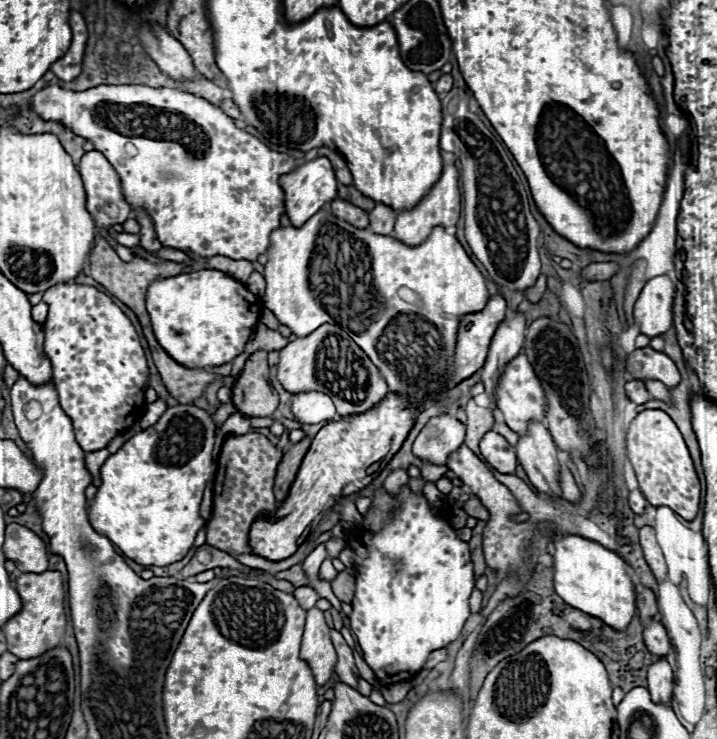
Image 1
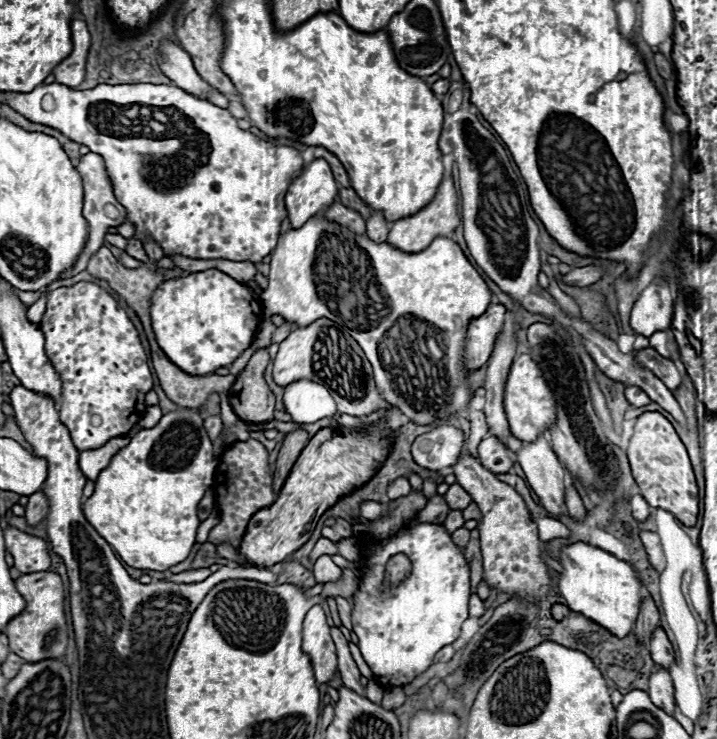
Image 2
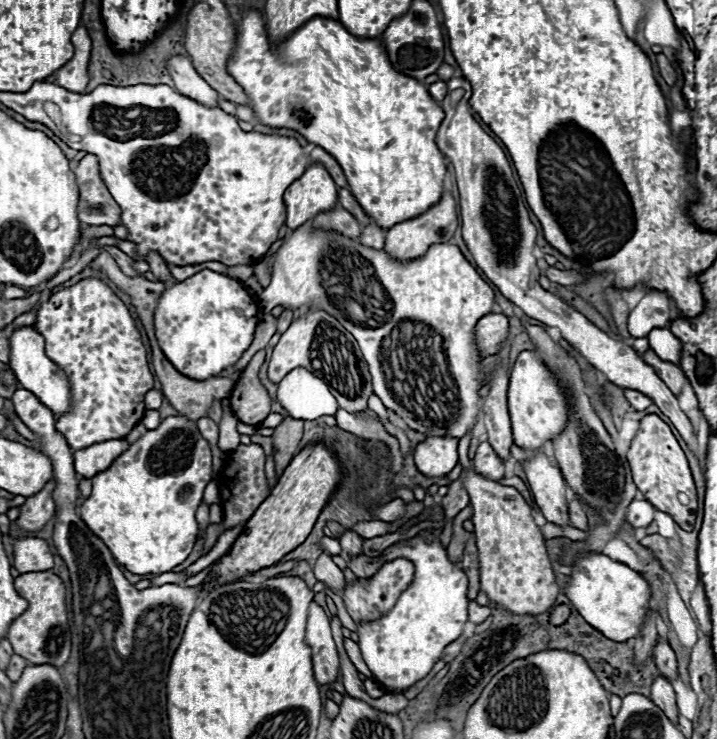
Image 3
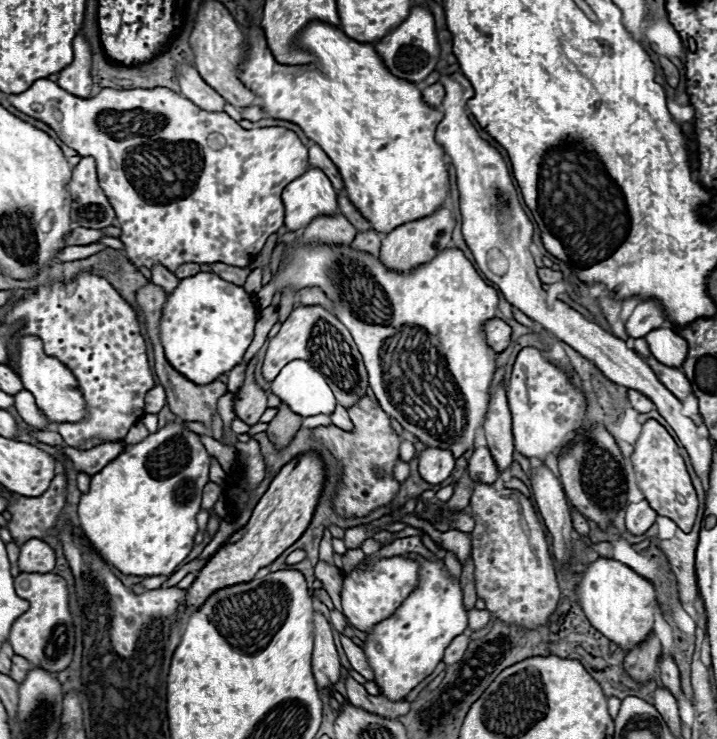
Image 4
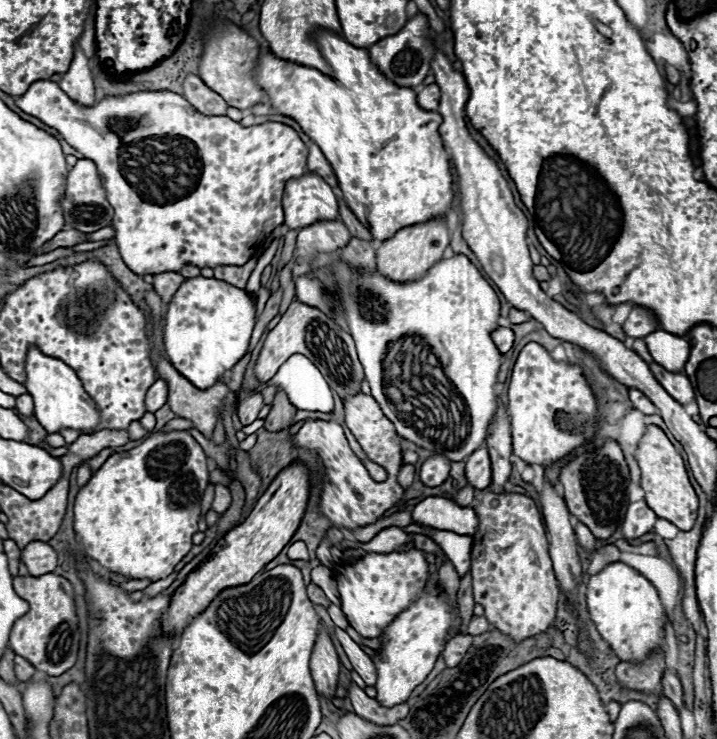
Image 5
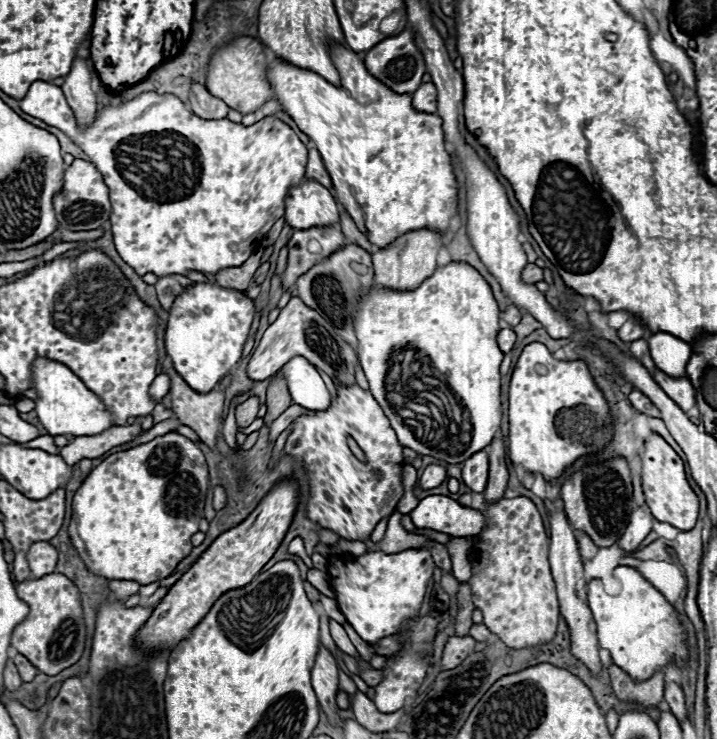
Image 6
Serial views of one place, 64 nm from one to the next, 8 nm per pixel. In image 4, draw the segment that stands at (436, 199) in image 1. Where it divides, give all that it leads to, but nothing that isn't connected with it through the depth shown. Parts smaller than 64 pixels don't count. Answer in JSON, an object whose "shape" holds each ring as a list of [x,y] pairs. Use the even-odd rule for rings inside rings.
{"shape":[[[442,206],[434,214],[422,218],[422,220],[402,224],[402,226],[394,228],[394,232],[386,234],[382,238],[382,246],[380,246],[380,262],[388,270],[394,270],[394,272],[404,272],[404,274],[412,272],[412,270],[430,262],[436,254],[440,254],[442,250],[448,248],[452,230],[454,230],[454,220],[450,216],[450,210]]]}

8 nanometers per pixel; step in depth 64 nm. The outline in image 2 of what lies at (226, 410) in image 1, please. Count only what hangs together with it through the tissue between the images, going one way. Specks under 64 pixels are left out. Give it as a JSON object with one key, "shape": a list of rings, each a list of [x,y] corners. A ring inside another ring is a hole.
{"shape":[[[206,416],[206,418],[204,418],[204,428],[206,428],[210,440],[212,440],[213,443],[216,442],[218,436],[220,436],[220,430],[222,430],[222,420],[220,420],[220,416]]]}

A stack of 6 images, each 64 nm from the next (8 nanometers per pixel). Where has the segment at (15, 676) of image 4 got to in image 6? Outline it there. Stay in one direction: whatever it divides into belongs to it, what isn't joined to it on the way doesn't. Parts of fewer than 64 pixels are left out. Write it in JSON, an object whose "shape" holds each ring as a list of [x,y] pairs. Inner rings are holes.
{"shape":[[[22,654],[14,656],[14,664],[16,664],[16,668],[18,668],[18,672],[20,672],[20,676],[22,676],[24,682],[30,682],[38,674],[38,670]]]}

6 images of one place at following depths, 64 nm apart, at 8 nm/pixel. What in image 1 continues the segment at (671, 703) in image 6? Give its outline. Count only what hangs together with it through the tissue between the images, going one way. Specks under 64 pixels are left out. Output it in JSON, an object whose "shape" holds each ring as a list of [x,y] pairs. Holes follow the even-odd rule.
{"shape":[[[650,620],[650,624],[646,624],[646,628],[644,628],[644,640],[646,640],[648,650],[656,658],[666,658],[668,656],[668,652],[670,652],[670,640],[666,636],[666,628],[660,622]]]}

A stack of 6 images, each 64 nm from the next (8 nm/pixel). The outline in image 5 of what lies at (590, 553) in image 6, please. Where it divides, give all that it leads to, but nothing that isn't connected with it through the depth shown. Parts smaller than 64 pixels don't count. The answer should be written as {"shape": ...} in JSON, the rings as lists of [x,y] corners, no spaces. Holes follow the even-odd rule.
{"shape":[[[576,524],[576,536],[578,536],[580,546],[582,546],[586,552],[596,552],[596,540],[594,540],[592,532],[590,532],[584,524]]]}

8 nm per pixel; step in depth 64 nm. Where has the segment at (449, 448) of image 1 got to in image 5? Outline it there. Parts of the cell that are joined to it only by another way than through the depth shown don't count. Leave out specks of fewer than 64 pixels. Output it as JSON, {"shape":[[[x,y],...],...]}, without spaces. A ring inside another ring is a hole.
{"shape":[[[432,456],[428,458],[420,468],[420,480],[424,486],[440,486],[450,472],[450,460],[444,456]]]}

